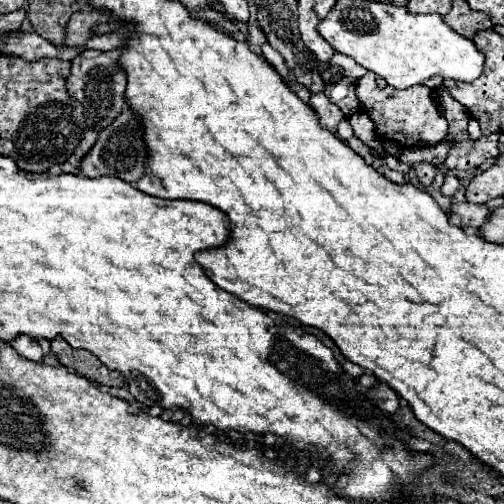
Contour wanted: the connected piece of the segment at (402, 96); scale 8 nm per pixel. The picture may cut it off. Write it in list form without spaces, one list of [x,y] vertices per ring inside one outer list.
[[[366,72],[360,80],[356,80],[356,98],[364,114],[368,114],[374,122],[374,128],[382,140],[396,142],[402,148],[430,148],[440,144],[448,134],[448,122],[438,112],[432,90],[426,86],[412,86],[406,90],[396,90],[392,86],[378,88],[376,76]]]

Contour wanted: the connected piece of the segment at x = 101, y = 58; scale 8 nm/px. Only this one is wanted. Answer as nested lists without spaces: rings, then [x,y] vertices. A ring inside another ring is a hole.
[[[116,48],[110,52],[84,50],[78,58],[72,60],[72,74],[66,80],[68,94],[84,106],[86,126],[90,130],[100,132],[106,126],[110,126],[116,120],[116,116],[122,112],[122,106],[126,104],[126,100],[124,100],[126,76],[122,70],[116,68],[116,60],[118,60],[120,52],[122,52],[122,48]]]

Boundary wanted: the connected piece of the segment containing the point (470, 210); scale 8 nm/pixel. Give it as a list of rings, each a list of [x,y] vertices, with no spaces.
[[[462,202],[462,204],[452,204],[450,208],[452,214],[456,214],[464,226],[474,226],[480,228],[484,224],[484,220],[490,216],[490,210],[482,204],[470,204],[470,202]]]

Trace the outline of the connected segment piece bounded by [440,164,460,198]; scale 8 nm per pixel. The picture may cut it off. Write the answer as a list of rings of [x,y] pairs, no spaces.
[[[441,164],[440,168],[442,172],[444,172],[444,183],[442,185],[442,194],[451,198],[458,191],[460,182],[456,177],[451,176],[447,173],[448,169],[445,167],[444,164]]]

